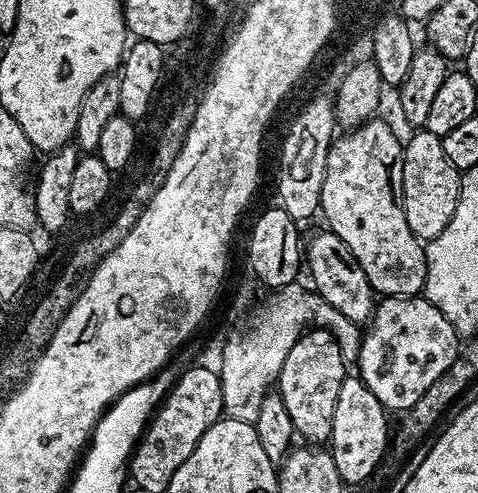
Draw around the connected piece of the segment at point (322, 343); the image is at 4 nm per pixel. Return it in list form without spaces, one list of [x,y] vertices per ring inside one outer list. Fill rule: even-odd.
[[[312,328],[291,347],[276,381],[277,394],[291,416],[294,432],[311,445],[328,442],[338,400],[339,387],[347,377],[338,341],[325,329]]]

